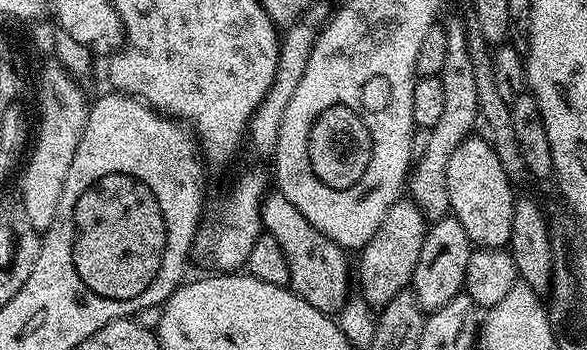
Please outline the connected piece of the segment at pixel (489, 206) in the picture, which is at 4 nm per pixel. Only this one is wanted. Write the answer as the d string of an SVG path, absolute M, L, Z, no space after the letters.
M481 135L467 136L464 142L460 142L460 146L456 146L456 154L452 154L448 161L448 198L450 212L460 222L460 226L464 226L464 234L468 234L471 245L478 248L506 248L509 245L516 188L511 184L508 174L504 174L504 166L500 166L496 150L492 150L490 141Z

